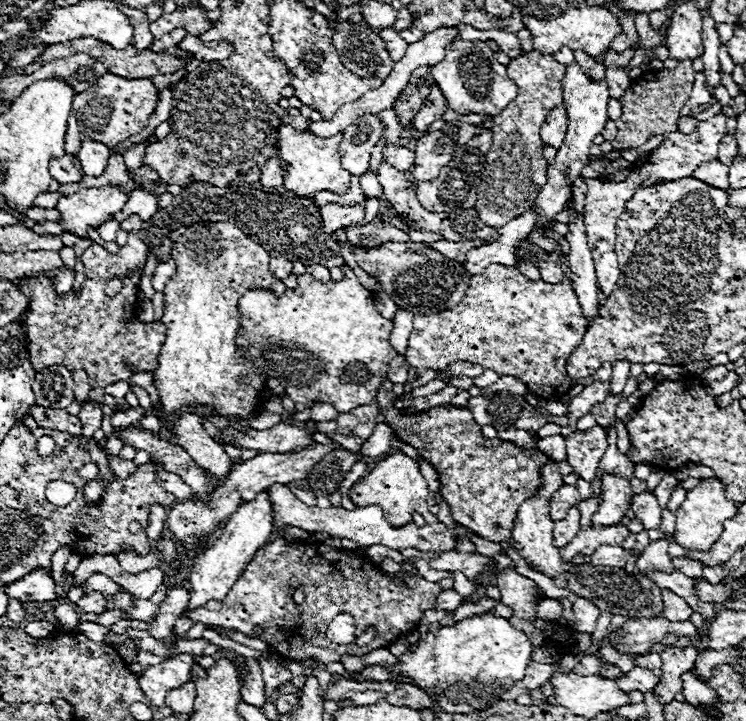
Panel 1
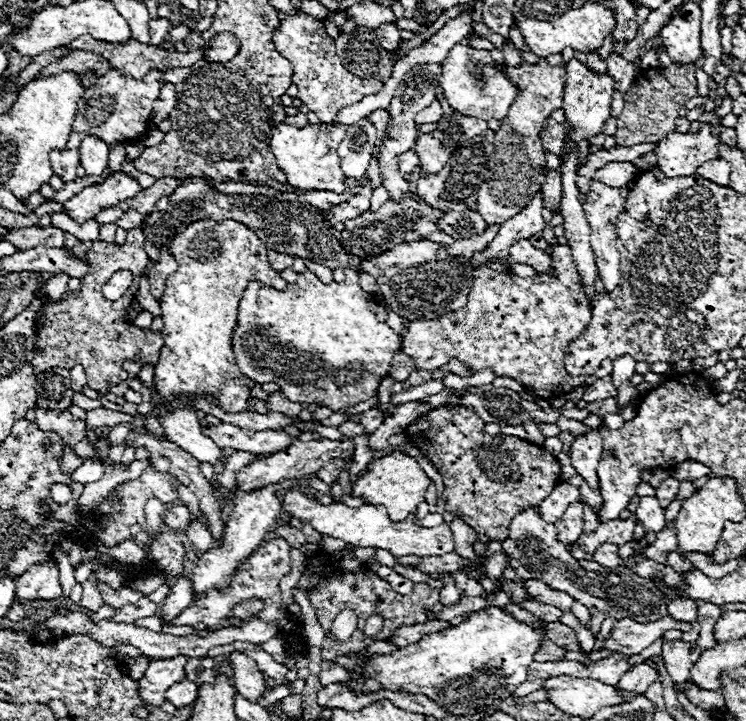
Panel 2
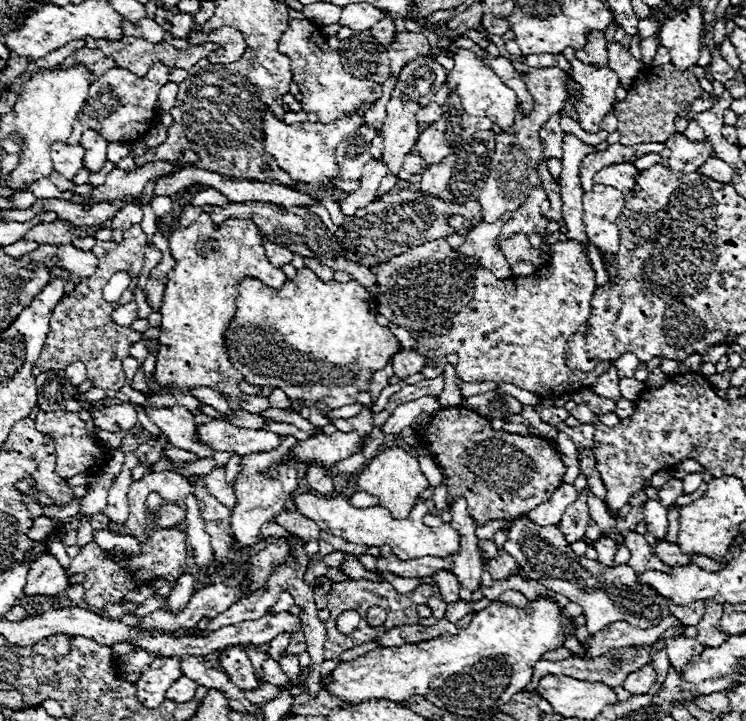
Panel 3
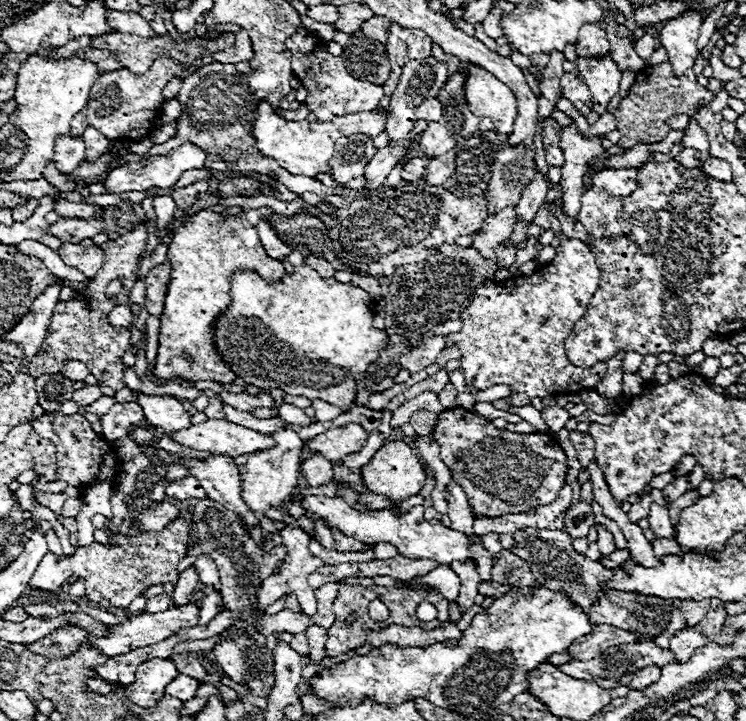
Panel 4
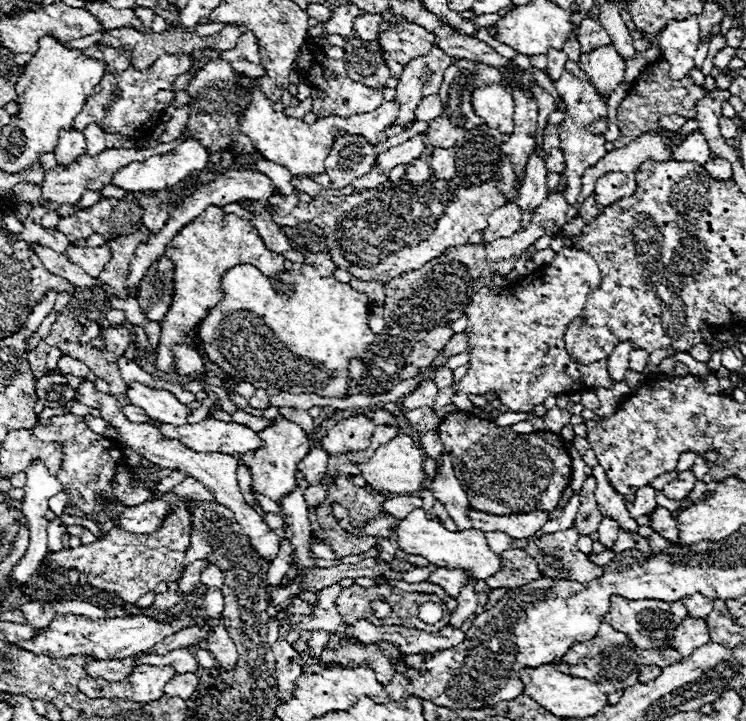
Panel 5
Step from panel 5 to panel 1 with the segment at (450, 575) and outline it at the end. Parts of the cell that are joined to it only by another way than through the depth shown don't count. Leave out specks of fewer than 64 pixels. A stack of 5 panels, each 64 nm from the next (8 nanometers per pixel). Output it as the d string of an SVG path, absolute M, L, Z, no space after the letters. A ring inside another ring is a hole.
M450 588L450 590L442 590L440 596L436 598L436 608L438 610L456 610L462 604L462 596Z

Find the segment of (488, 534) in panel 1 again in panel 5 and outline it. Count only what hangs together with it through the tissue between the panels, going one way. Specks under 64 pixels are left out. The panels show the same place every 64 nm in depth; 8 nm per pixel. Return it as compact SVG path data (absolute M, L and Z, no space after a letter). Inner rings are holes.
M470 412L446 416L438 426L446 452L452 452L456 476L460 476L470 506L490 514L528 514L534 510L552 512L572 480L572 458L558 434L532 432L516 434L510 426L496 426Z

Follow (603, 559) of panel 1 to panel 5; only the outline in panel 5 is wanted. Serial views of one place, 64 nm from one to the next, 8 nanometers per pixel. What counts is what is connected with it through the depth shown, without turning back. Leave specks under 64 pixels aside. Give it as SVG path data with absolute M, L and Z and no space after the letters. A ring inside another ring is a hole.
M604 516L604 520L600 522L600 528L598 528L598 536L600 536L600 542L608 548L614 546L616 538L618 538L618 532L620 532L620 524L608 516Z

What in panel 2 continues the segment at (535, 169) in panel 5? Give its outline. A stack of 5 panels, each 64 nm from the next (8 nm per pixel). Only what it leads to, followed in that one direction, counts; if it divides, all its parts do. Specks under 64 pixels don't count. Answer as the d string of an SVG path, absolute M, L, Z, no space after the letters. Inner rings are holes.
M536 192L526 208L522 208L516 216L506 220L500 226L500 232L492 240L486 252L476 254L472 258L474 268L480 268L488 262L488 258L500 258L508 264L508 248L520 240L520 238L530 238L536 232L542 232L546 228L546 222L542 218L542 194Z

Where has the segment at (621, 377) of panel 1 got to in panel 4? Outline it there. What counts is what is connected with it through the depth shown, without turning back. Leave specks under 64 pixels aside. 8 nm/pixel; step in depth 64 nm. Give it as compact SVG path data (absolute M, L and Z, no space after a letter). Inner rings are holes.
M626 352L626 358L622 362L624 372L634 372L636 374L640 370L640 366L642 366L642 360L644 360L644 356L640 356L638 352Z

